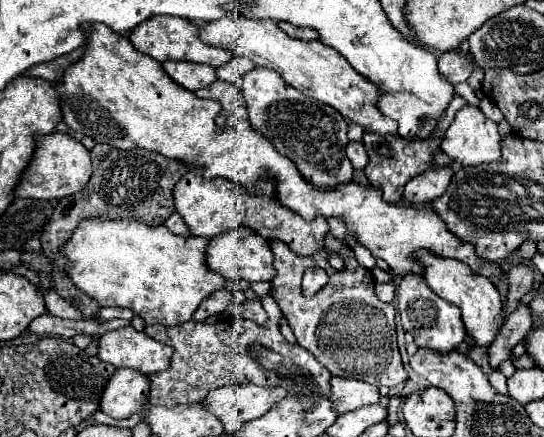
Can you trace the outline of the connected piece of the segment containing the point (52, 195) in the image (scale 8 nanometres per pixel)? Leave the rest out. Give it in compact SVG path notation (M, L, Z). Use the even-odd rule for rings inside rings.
M52 133L40 137L36 141L36 151L30 161L30 167L24 171L22 181L16 189L16 197L34 197L34 199L62 199L68 195L76 195L86 187L92 173L92 157L90 151L66 133ZM32 177L40 177L42 181L32 183Z

